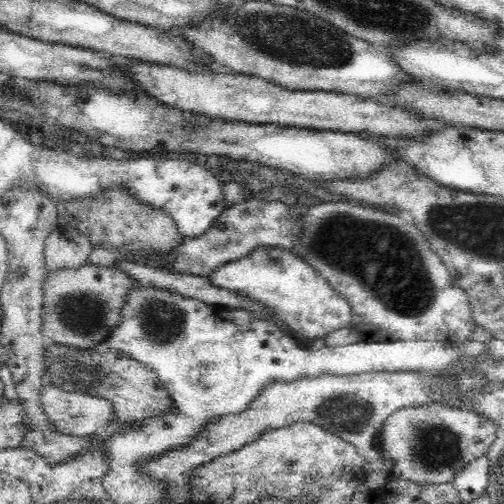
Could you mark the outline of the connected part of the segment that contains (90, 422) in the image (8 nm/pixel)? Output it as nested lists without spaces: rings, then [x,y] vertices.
[[[52,385],[45,386],[41,391],[41,404],[44,406],[44,413],[49,416],[49,422],[62,435],[76,437],[95,435],[101,427],[110,426],[115,418],[114,406],[110,400],[78,391],[65,392]]]

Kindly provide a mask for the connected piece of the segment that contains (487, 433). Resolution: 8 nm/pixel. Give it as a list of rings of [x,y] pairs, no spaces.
[[[431,402],[418,407],[404,407],[392,413],[383,425],[378,448],[385,461],[386,475],[395,483],[408,480],[424,484],[444,484],[451,482],[463,464],[486,455],[496,441],[498,432],[498,426],[480,413]]]

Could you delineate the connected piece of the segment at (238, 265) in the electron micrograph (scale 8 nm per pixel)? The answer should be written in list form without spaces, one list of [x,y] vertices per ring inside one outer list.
[[[258,247],[245,257],[221,265],[212,276],[216,286],[244,294],[272,307],[291,330],[306,338],[330,336],[352,324],[352,305],[306,261],[280,247]]]

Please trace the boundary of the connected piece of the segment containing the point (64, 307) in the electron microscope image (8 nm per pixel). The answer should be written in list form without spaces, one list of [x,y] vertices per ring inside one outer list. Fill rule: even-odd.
[[[84,265],[80,266],[80,268],[76,268],[75,270],[60,270],[60,272],[56,272],[56,274],[45,274],[48,275],[48,278],[44,278],[44,306],[42,306],[42,335],[48,342],[54,343],[70,343],[70,345],[74,345],[80,349],[92,349],[109,335],[109,332],[112,330],[112,327],[118,322],[119,319],[119,308],[123,303],[124,297],[126,293],[134,286],[140,285],[136,284],[135,280],[131,279],[125,273],[121,273],[118,269],[113,267],[105,267],[100,265]]]

